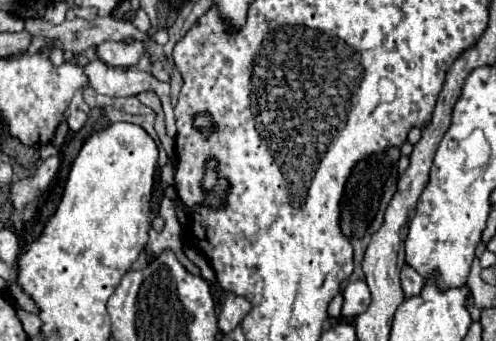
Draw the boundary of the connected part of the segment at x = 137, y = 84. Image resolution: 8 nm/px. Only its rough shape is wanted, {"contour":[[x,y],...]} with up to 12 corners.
{"contour":[[87,64],[89,86],[101,94],[155,92],[163,102],[167,136],[175,138],[169,82],[137,68]]}

